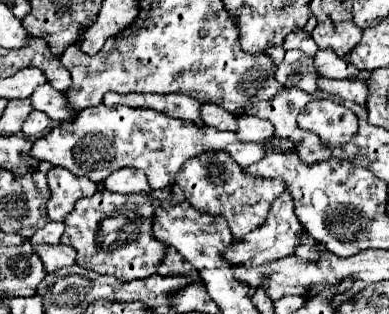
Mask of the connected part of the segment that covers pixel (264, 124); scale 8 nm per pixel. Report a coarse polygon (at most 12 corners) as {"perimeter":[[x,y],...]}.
{"perimeter":[[241,116],[237,136],[261,142],[275,134],[269,120]]}

